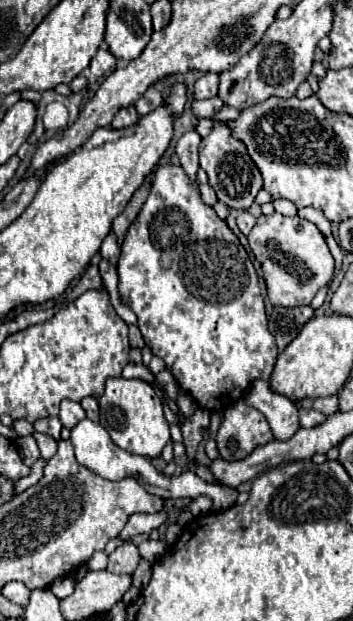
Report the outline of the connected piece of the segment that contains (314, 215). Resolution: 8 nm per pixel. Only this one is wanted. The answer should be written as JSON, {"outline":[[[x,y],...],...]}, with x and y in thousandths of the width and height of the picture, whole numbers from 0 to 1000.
{"outline":[[[850,335],[844,348],[890,357],[918,380],[935,380],[935,357],[918,351],[918,345],[907,338],[895,338],[895,335]]]}

